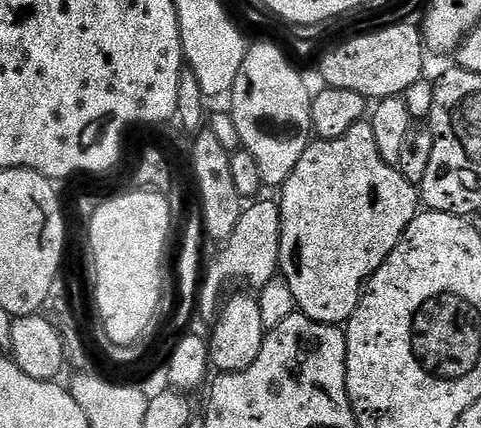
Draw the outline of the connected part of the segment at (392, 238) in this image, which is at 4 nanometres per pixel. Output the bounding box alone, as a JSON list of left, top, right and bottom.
[278,121,422,325]

